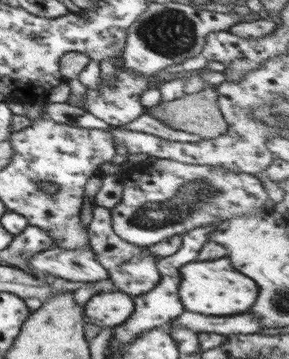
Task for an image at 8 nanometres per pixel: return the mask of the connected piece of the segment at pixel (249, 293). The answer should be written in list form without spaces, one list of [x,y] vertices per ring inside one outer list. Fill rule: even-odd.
[[[229,257],[221,260],[207,260],[207,262],[189,262],[181,270],[181,286],[179,286],[179,298],[184,310],[191,310],[205,316],[231,316],[239,312],[247,312],[259,294],[257,284],[235,272],[229,264]]]

